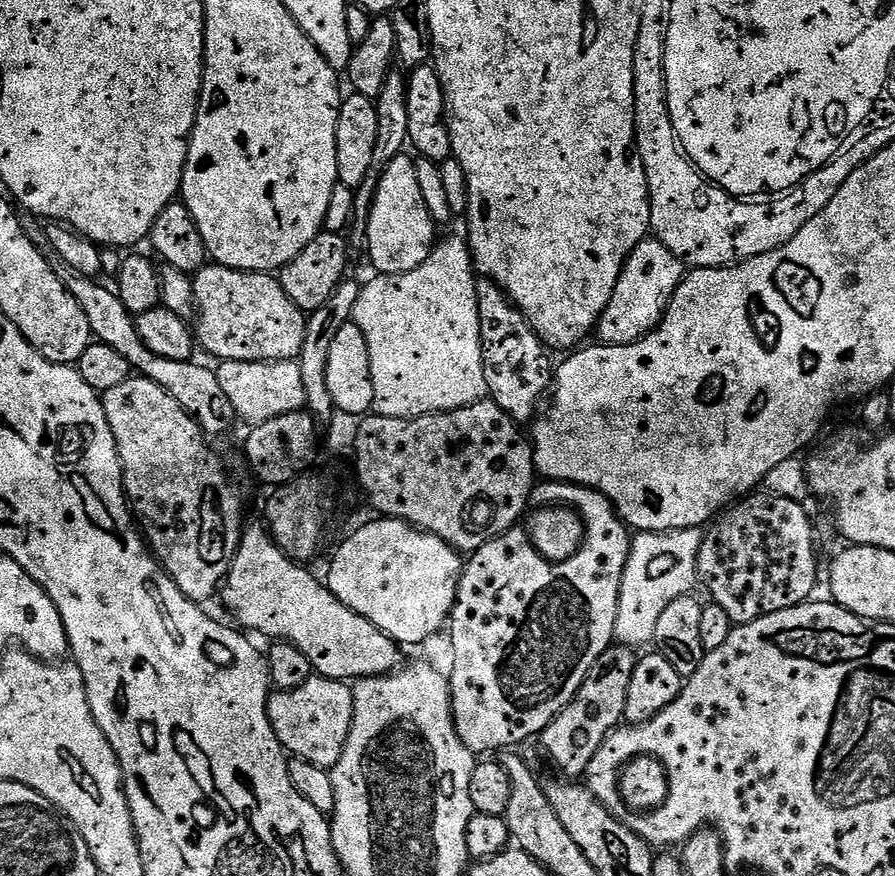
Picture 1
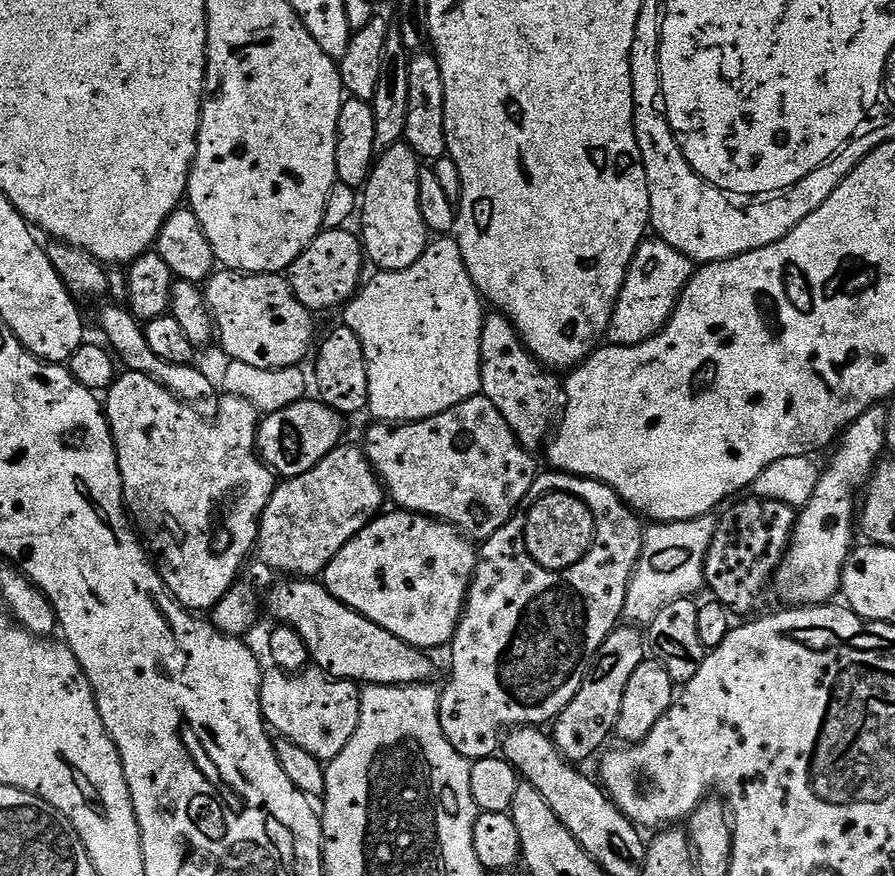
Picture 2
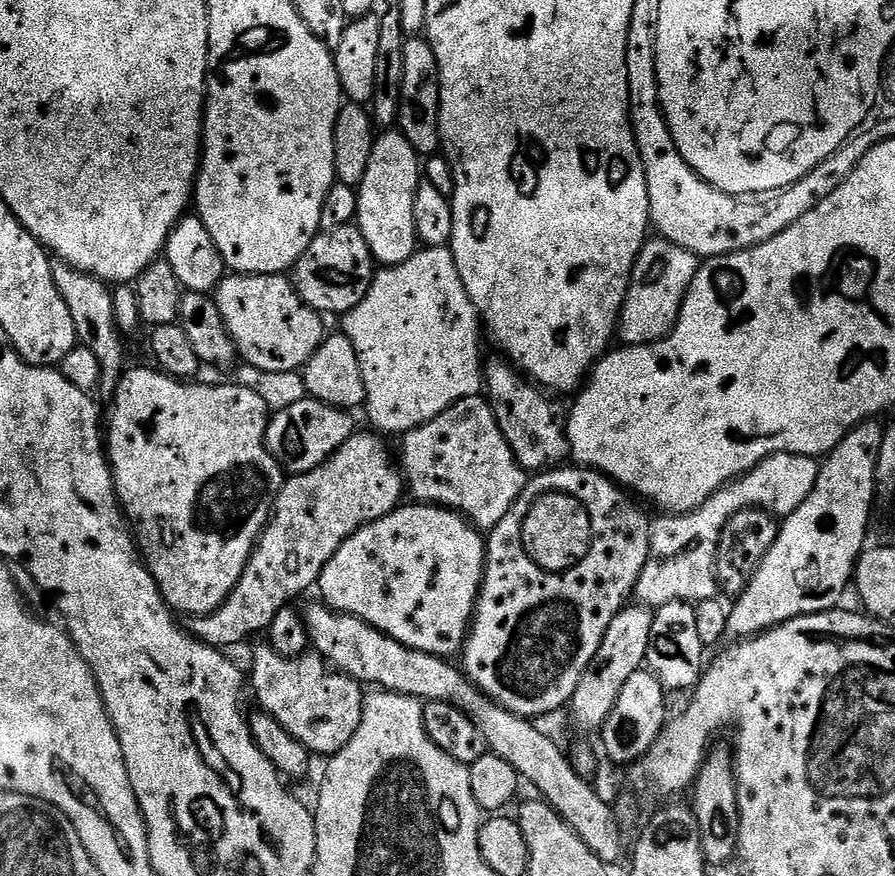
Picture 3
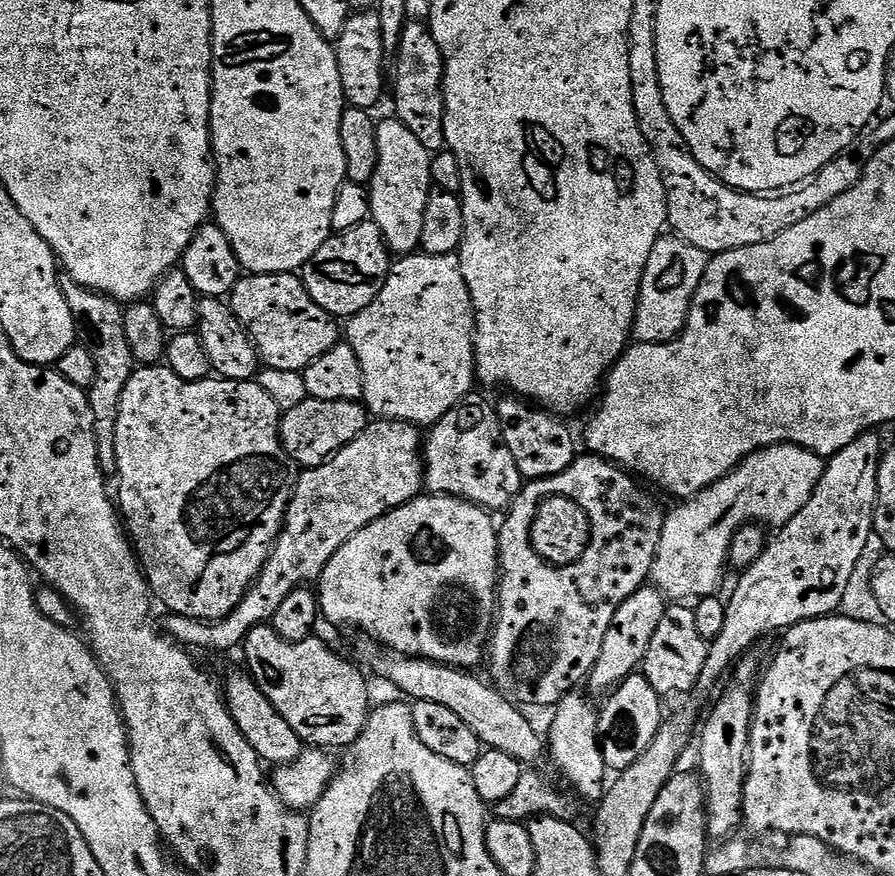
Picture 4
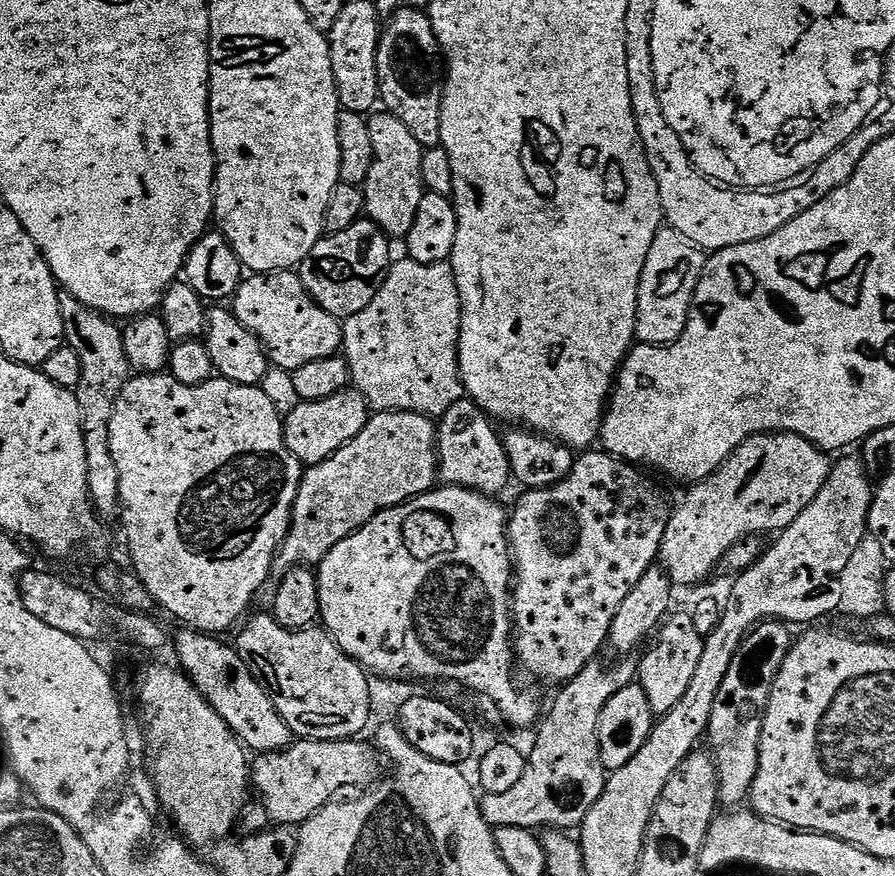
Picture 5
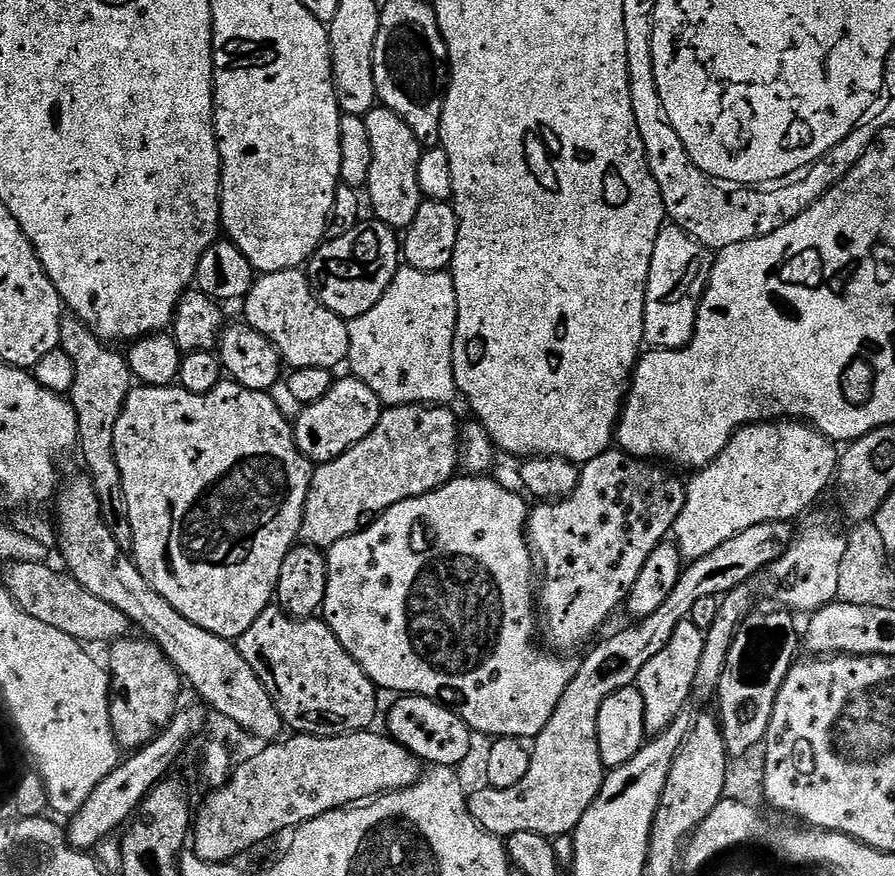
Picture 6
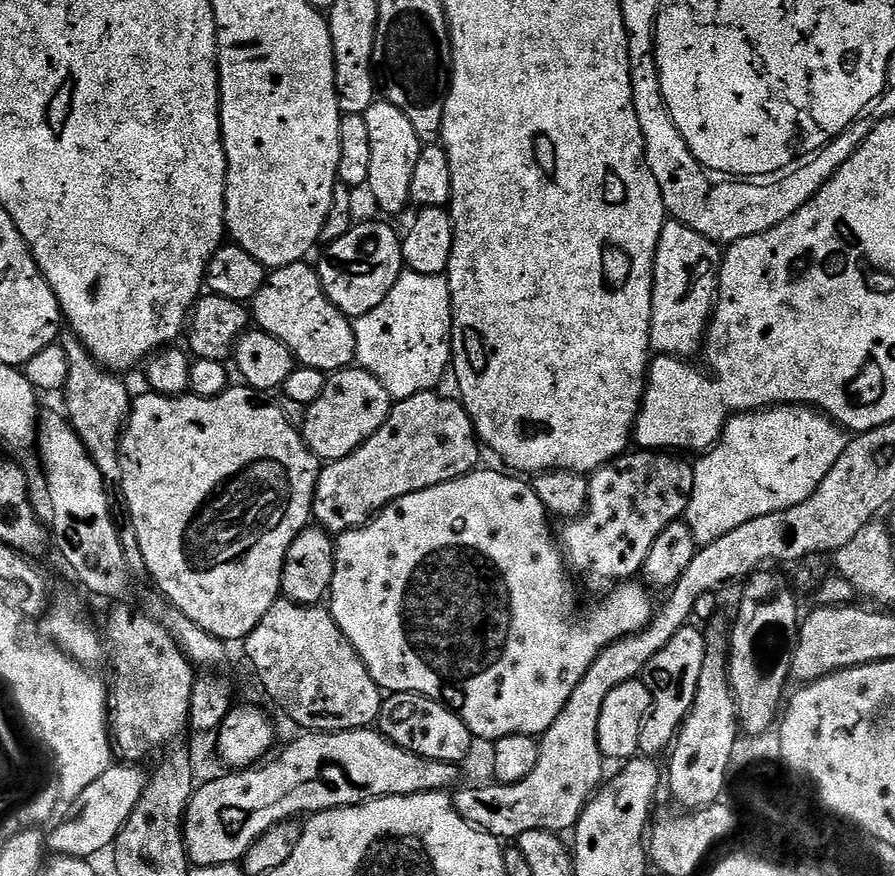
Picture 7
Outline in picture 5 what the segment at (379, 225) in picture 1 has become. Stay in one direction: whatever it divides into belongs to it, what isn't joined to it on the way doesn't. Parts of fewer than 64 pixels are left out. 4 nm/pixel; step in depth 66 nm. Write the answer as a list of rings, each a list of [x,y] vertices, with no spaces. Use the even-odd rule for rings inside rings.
[[[387,110],[369,115],[367,122],[370,126],[370,142],[374,146],[374,162],[362,185],[367,219],[375,222],[389,238],[407,238],[414,226],[414,214],[418,214],[418,202],[422,202],[426,191],[422,178],[425,149],[414,139],[414,134],[406,130],[406,122]]]

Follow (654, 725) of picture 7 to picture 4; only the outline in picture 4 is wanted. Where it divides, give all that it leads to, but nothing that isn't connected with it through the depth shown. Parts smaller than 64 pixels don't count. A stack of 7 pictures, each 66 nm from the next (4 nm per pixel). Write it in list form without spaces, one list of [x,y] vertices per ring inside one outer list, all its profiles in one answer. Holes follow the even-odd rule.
[[[680,602],[665,607],[662,622],[658,622],[658,630],[654,630],[654,638],[650,638],[650,646],[644,655],[642,674],[661,698],[676,696],[679,692],[691,693],[702,674],[702,666],[706,666],[709,641],[698,634],[693,609],[684,607],[688,606]]]

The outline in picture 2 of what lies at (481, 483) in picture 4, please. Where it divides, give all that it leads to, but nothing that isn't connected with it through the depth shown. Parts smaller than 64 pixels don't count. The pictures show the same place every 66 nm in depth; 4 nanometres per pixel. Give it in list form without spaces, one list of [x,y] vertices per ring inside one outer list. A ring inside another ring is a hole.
[[[483,394],[467,399],[434,418],[415,420],[412,424],[395,426],[383,422],[371,425],[373,428],[364,436],[362,447],[372,469],[380,477],[387,499],[397,509],[416,512],[431,520],[453,524],[467,539],[483,542],[493,536],[509,518],[516,515],[534,486],[538,469],[533,453],[526,451],[518,442],[514,430]]]

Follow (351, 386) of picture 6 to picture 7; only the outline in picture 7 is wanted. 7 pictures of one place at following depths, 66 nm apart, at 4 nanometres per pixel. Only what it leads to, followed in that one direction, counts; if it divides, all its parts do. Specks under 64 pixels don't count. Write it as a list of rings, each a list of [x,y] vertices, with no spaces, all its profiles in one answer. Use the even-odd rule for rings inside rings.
[[[349,366],[331,373],[324,381],[322,394],[307,405],[302,423],[306,446],[322,462],[341,460],[362,446],[386,422],[394,401],[392,396],[365,368]]]

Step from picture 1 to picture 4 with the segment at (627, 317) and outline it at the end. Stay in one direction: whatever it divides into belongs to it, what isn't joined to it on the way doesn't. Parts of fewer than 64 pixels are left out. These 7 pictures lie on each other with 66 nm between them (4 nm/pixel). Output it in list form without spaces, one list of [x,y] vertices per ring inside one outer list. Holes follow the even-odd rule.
[[[675,234],[665,235],[656,241],[654,250],[650,250],[650,262],[646,262],[646,270],[642,274],[636,320],[632,323],[632,335],[639,343],[663,344],[675,340],[683,332],[692,299],[702,282],[709,259],[709,253],[687,244]]]

